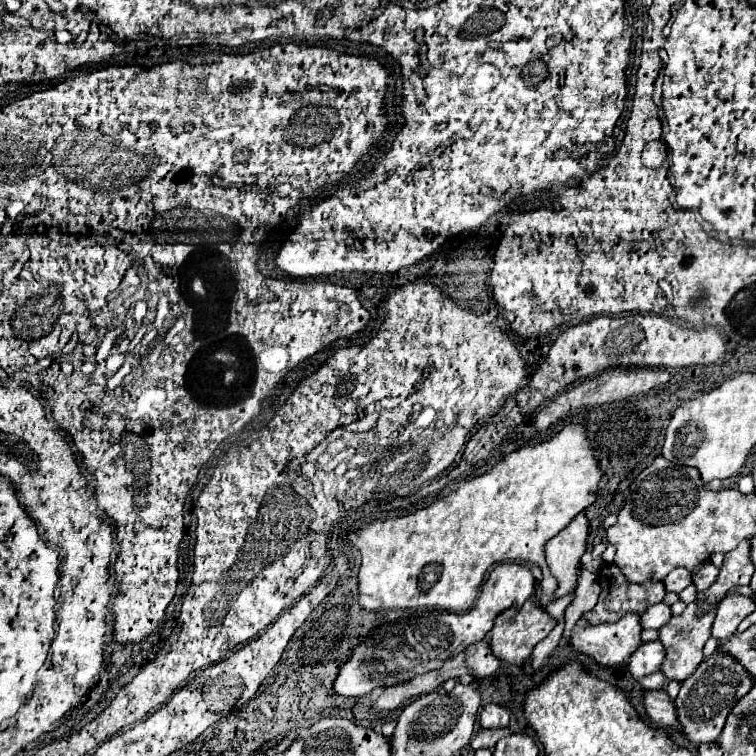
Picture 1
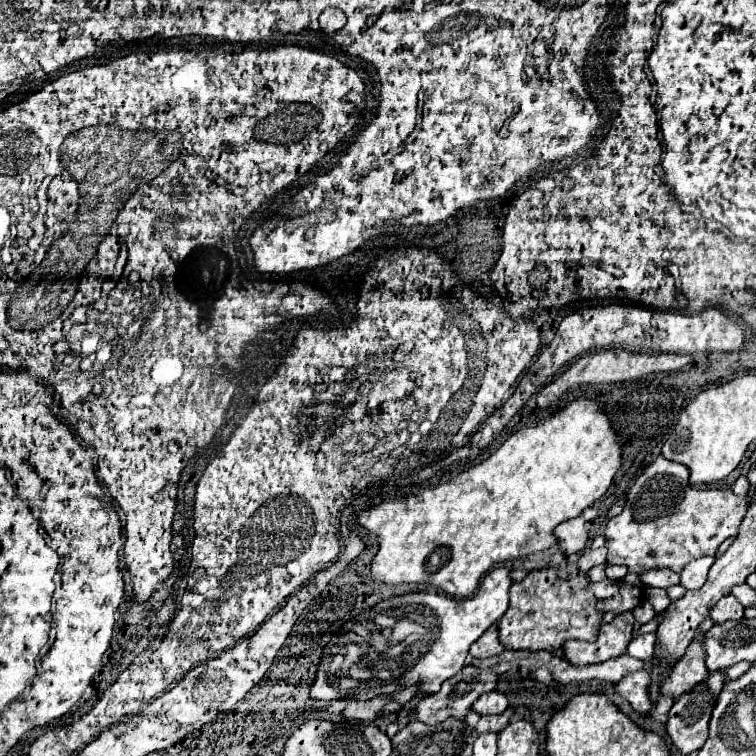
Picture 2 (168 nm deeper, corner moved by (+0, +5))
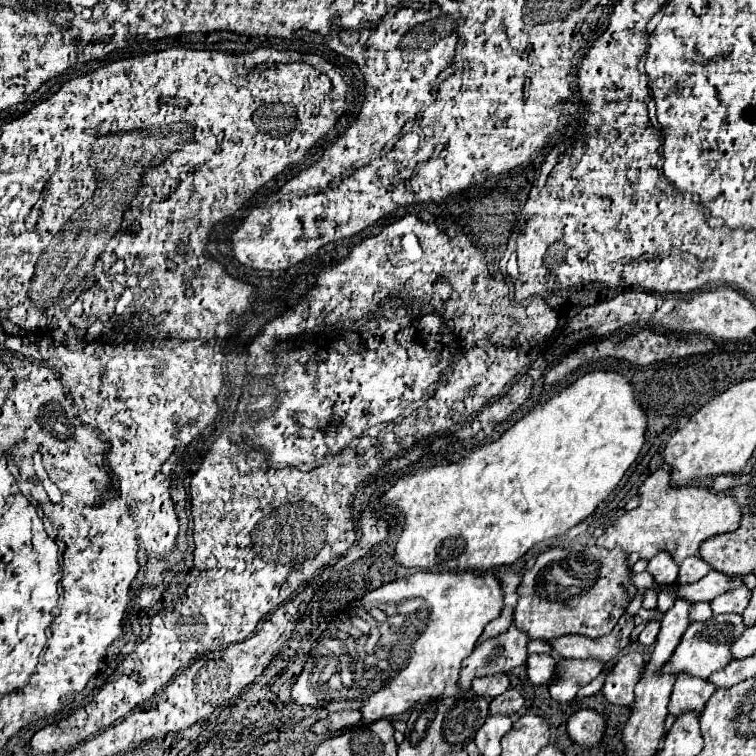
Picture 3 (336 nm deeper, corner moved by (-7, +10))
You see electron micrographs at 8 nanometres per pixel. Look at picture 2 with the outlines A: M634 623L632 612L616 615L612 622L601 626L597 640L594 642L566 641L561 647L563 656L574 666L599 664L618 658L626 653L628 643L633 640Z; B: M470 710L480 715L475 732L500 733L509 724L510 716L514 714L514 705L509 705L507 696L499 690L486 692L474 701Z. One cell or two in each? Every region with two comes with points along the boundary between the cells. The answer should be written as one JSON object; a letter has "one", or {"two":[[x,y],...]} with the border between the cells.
{"A":"one","B":{"two":[[509,705],[500,713],[480,716]]}}

